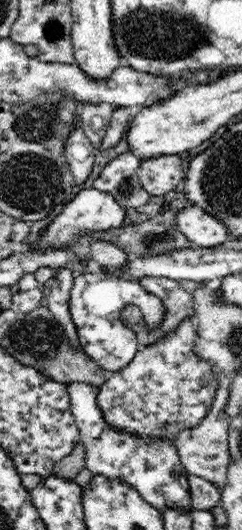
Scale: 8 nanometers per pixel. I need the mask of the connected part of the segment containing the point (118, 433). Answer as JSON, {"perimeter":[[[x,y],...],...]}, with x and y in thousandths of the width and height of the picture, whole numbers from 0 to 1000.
{"perimeter":[[[298,721],[277,730],[293,777],[326,809],[331,834],[355,845],[351,883],[384,896],[438,894],[525,909],[620,953],[657,960],[727,958],[785,968],[789,932],[777,891],[760,885],[736,851],[707,828],[591,825],[587,819],[488,808],[438,792],[405,758],[409,730],[364,723]]]}

